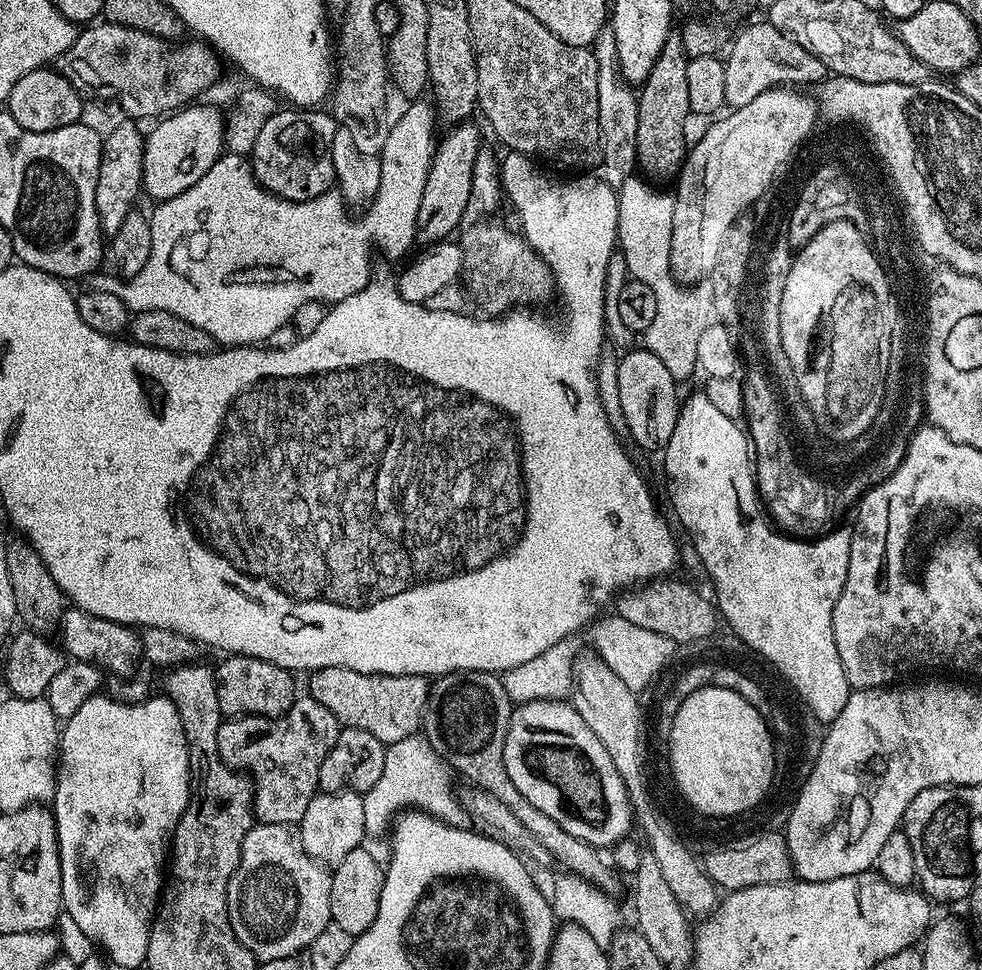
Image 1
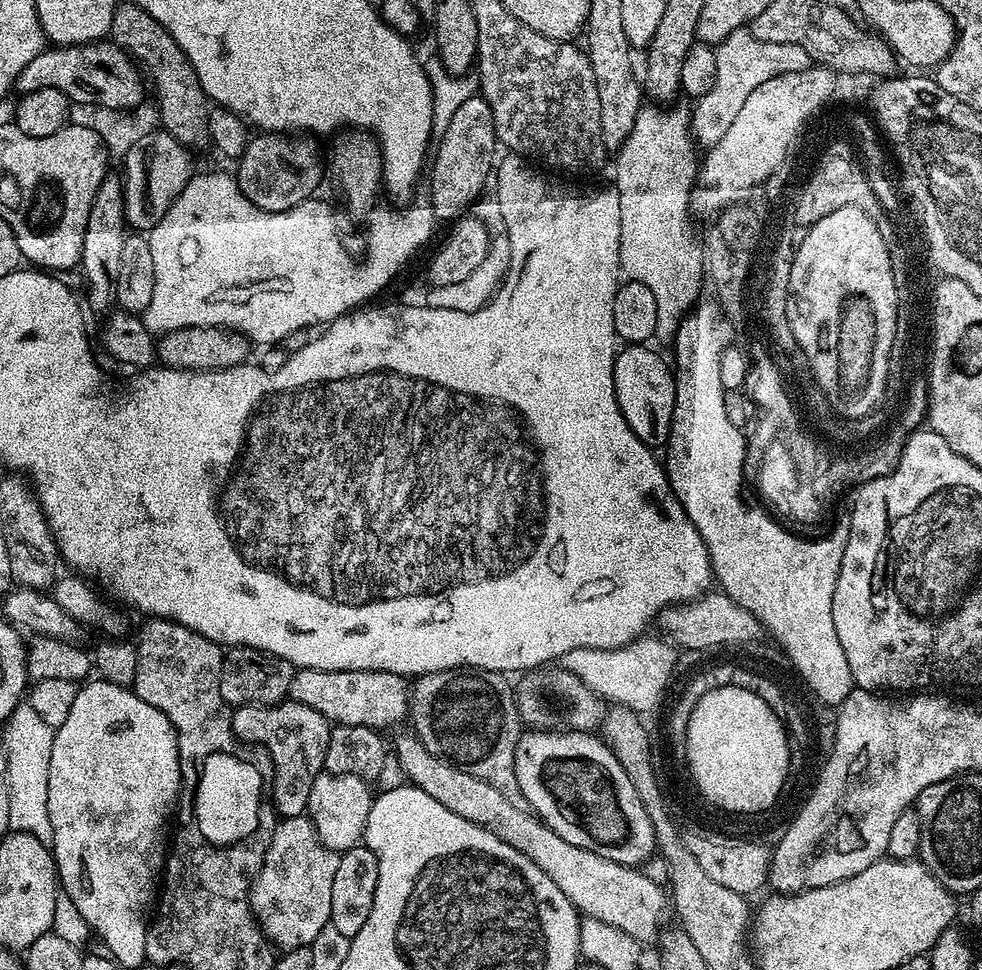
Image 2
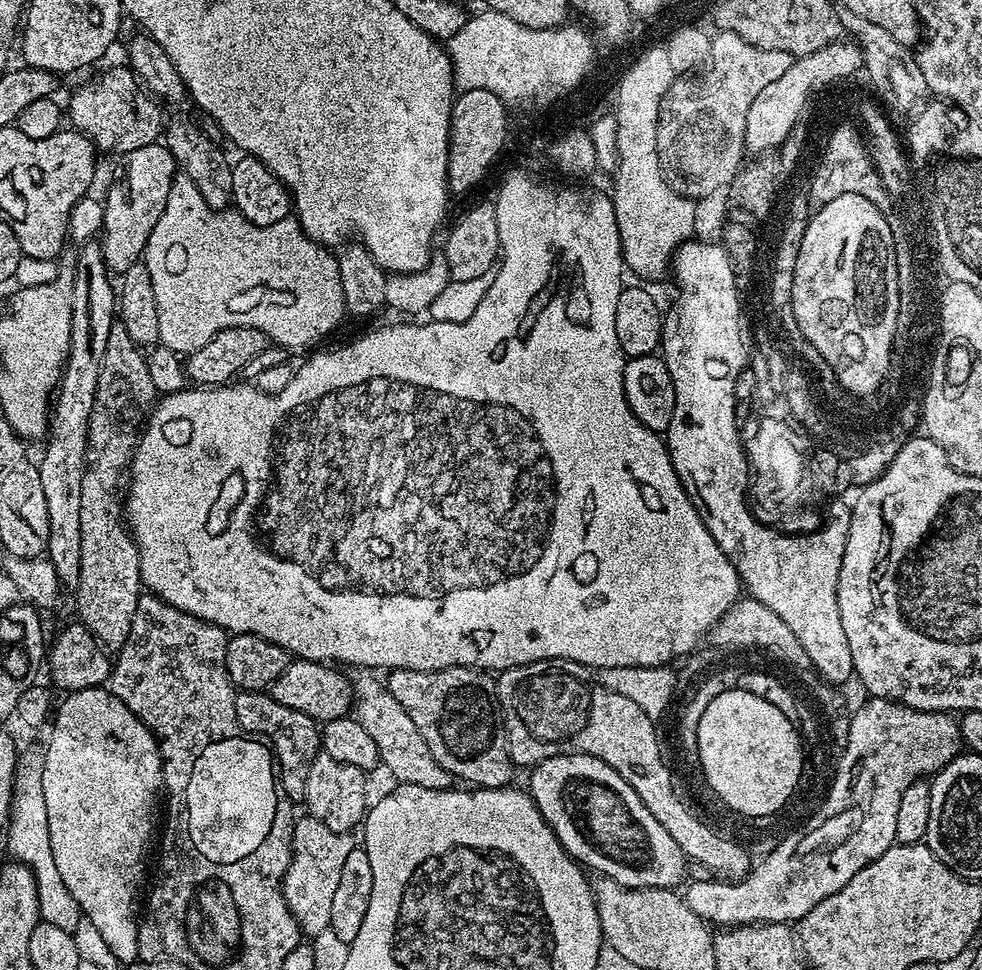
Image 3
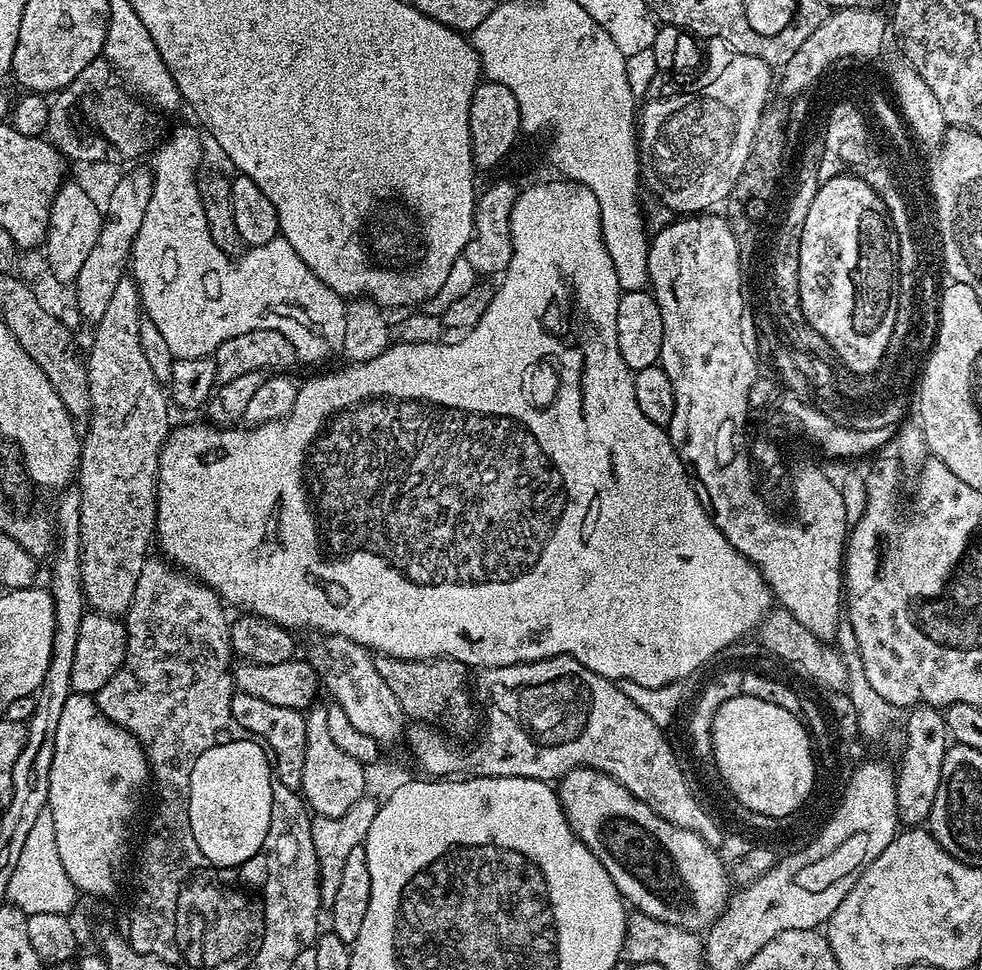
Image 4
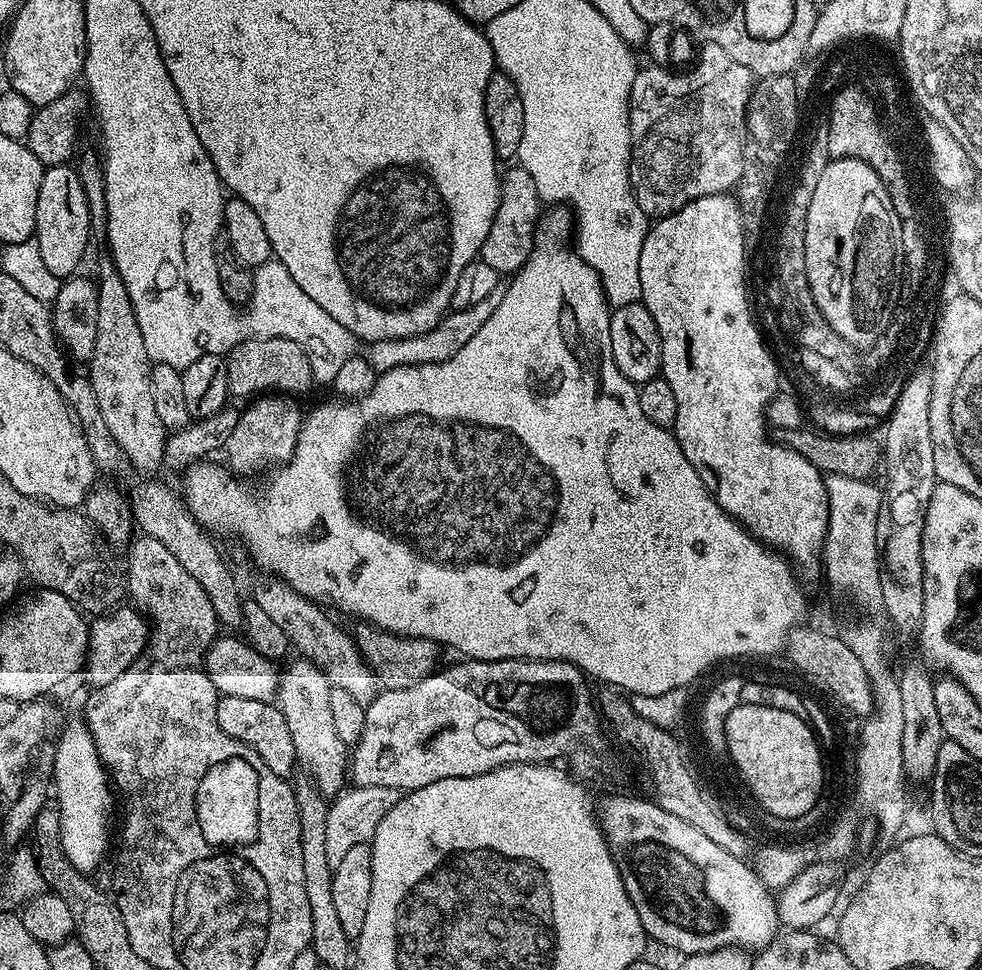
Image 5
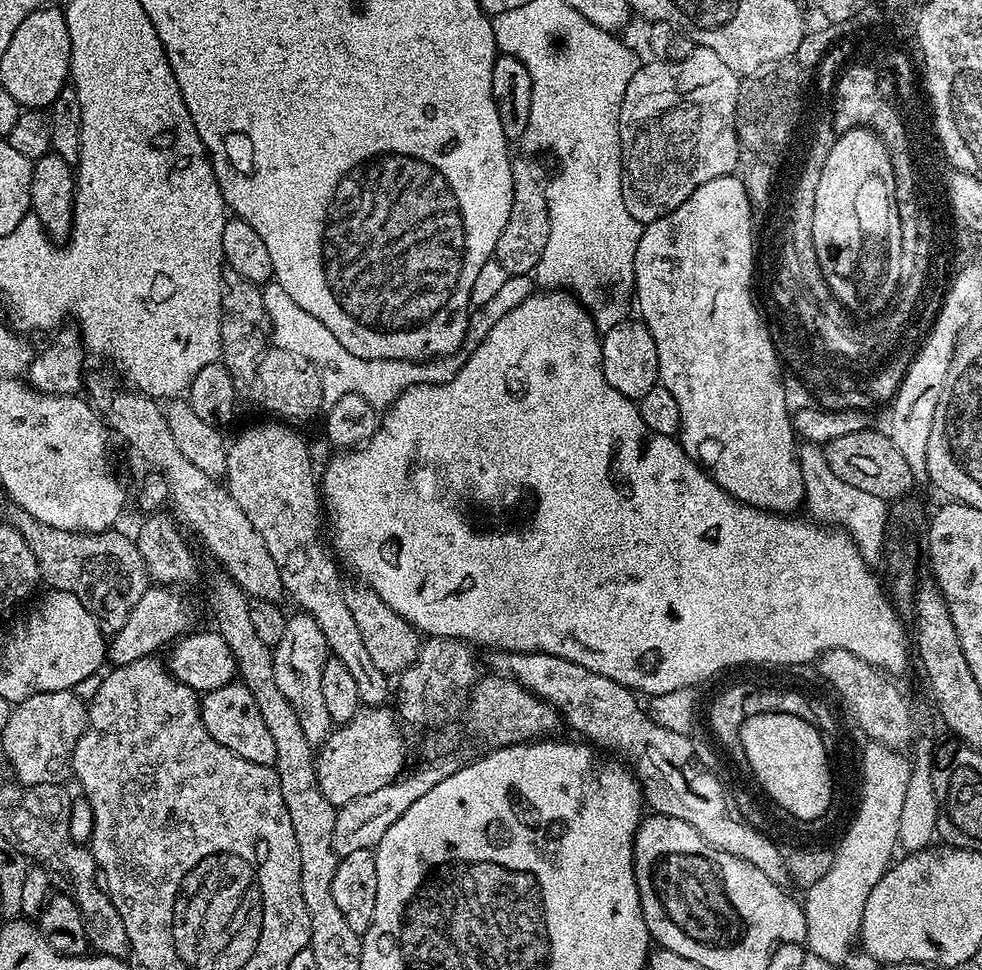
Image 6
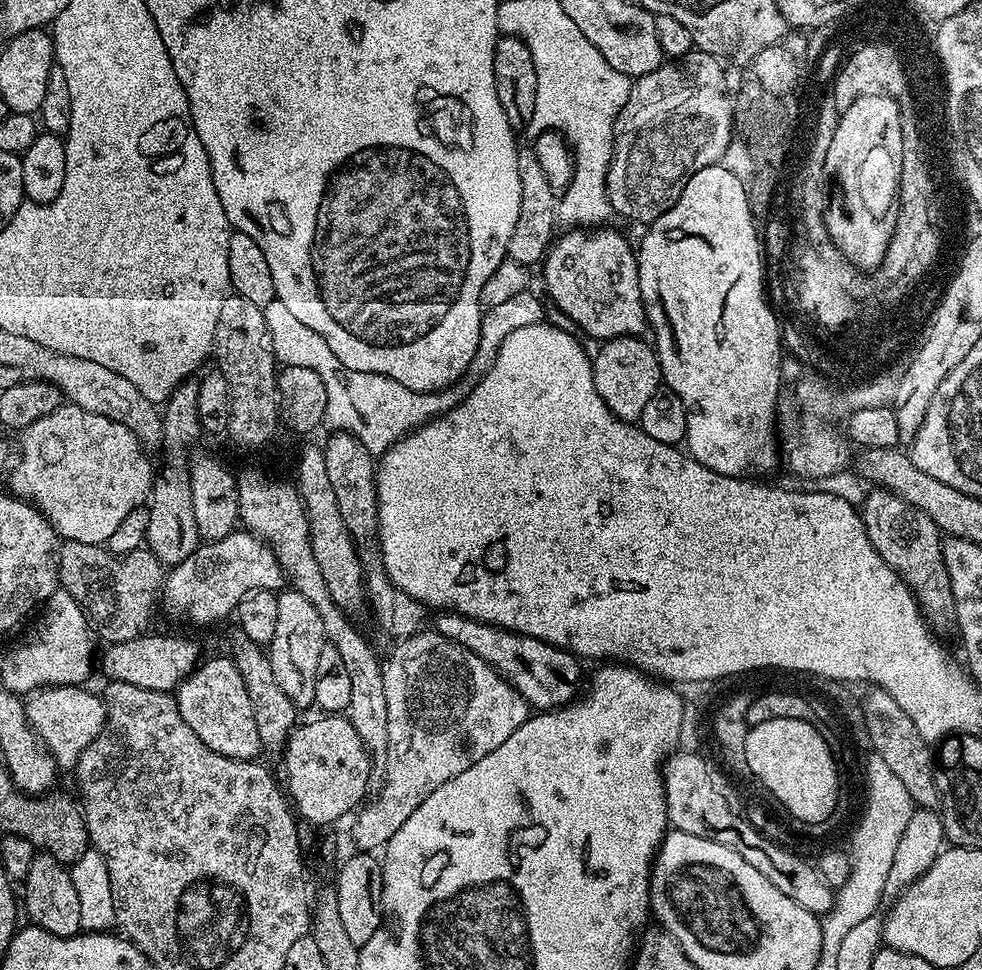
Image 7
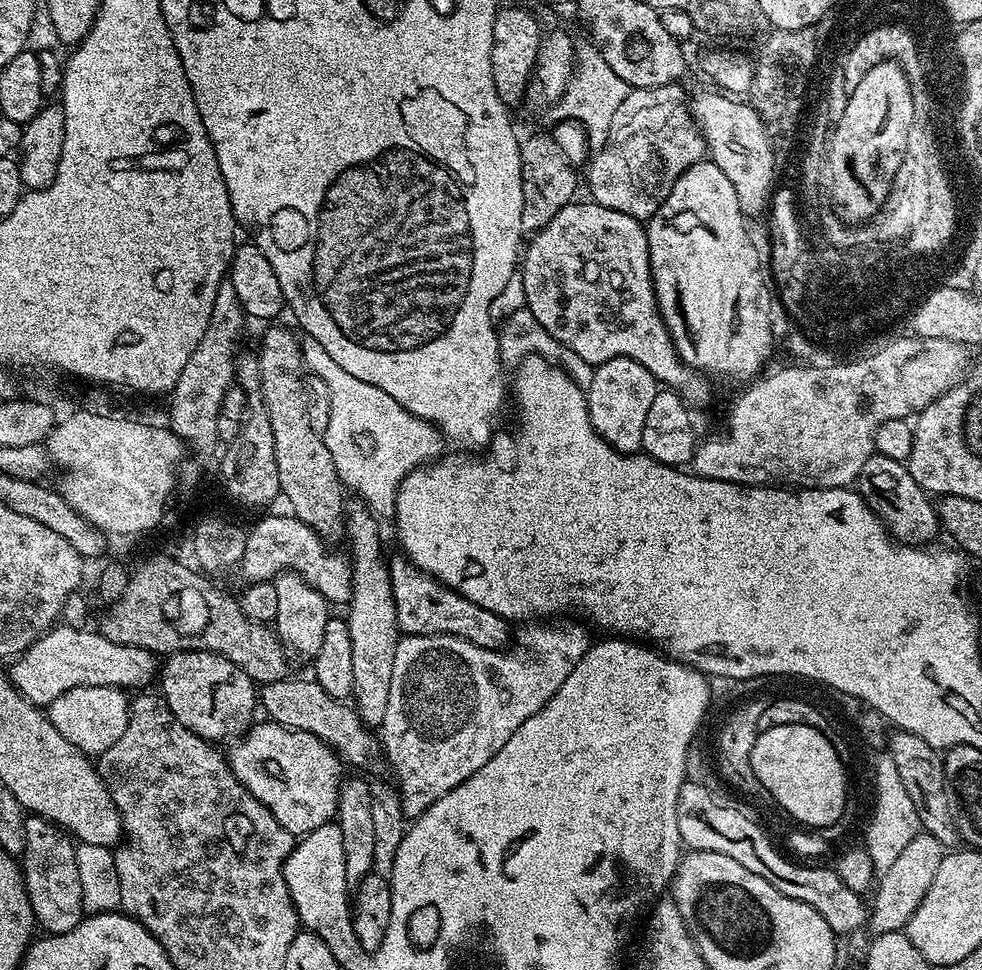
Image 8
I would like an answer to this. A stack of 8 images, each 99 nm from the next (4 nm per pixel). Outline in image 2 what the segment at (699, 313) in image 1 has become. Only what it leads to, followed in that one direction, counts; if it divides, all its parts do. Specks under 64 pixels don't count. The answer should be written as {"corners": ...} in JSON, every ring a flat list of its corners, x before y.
{"corners":[[656,104,643,105,637,112,634,126,628,134,628,138,624,140,622,145,617,149,615,156,616,162,614,164,614,181,613,185,618,194,619,209,621,211,621,233,619,235,619,262,621,273,628,279,640,282,644,286,648,286,653,292,654,302,657,303,657,325,655,327,657,339,668,338,673,339,676,331,679,328,681,320,688,314,701,299,700,292,702,290,702,282,706,280,706,254,701,244,700,238,694,234,692,228,691,215,691,192,695,188,696,179,698,176,698,154,696,156,694,150,696,146,694,138,691,134,692,114,691,111,684,110,684,112,676,112,674,110,666,111,662,106]]}

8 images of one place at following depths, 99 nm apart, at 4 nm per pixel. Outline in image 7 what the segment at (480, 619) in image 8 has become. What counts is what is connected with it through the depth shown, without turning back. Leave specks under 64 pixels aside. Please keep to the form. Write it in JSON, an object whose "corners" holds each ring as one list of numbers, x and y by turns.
{"corners":[[451,610,437,616,440,617,434,624,435,631,458,642,458,646,466,646,466,650,478,654,478,658,482,658,482,662,489,664,509,686,518,690,518,694,522,694,522,698,533,709,563,708,577,699,584,672,580,669,581,661,566,649,512,632,509,628,499,628,497,624,483,624,469,616,457,616]]}

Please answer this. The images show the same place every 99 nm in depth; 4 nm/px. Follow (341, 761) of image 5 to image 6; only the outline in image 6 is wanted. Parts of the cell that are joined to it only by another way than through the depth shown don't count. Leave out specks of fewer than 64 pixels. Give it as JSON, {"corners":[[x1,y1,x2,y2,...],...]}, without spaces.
{"corners":[[297,611,288,616,286,630,282,638,274,645,274,682,286,694,286,702,298,714,298,726,310,742,323,742,334,731,330,713,326,711,326,702,322,699,322,666,330,659,328,643,318,630,318,622,306,612]]}

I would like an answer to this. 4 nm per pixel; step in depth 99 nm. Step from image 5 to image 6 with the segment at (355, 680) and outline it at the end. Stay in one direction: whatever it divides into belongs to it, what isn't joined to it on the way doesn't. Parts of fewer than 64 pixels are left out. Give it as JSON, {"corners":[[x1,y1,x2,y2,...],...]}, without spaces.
{"corners":[[100,372,93,376,91,373,86,380,87,395,94,401,109,429,115,435,117,432,149,464,147,467,151,471,163,474,169,484,170,504,177,508,175,511,179,519,200,535,201,542,208,547,210,555,216,556,226,575,251,599,279,601,279,596,283,597,285,590,278,566,274,566,274,558,270,558,266,544,247,521,246,514,242,514,238,502,234,502,219,479,202,474,202,470,198,470,198,466,194,466,194,462,190,462,186,454,178,450,164,417,164,408,156,405,159,403,145,392,127,391,116,392,115,382]]}

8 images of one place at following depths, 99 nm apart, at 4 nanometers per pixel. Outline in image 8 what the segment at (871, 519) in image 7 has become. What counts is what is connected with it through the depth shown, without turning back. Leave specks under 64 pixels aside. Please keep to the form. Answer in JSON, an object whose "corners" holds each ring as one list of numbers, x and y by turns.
{"corners":[[873,454,870,458,866,458,866,463,862,466,855,487,863,500,870,506,870,510,874,510,876,517,882,521,884,527,888,530,888,535,893,540,913,546,924,546,935,541,932,539,936,536,936,528,938,532,937,505,934,503,933,497,925,492,922,486,918,486,918,482,914,482,914,474,910,474,905,461,895,461,894,458]]}

